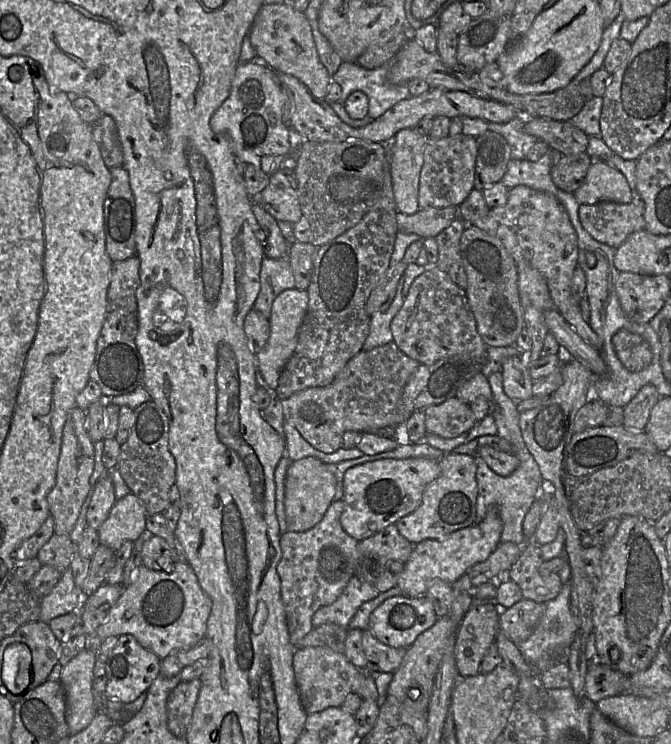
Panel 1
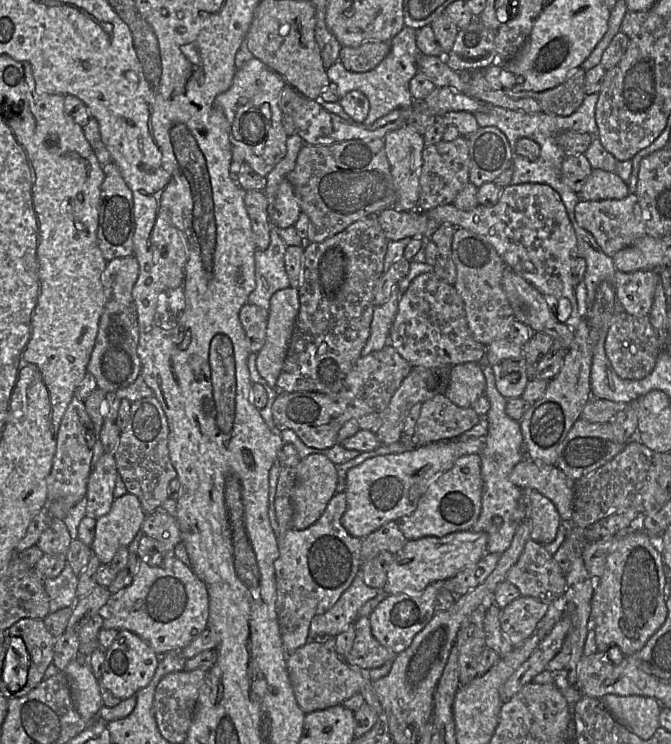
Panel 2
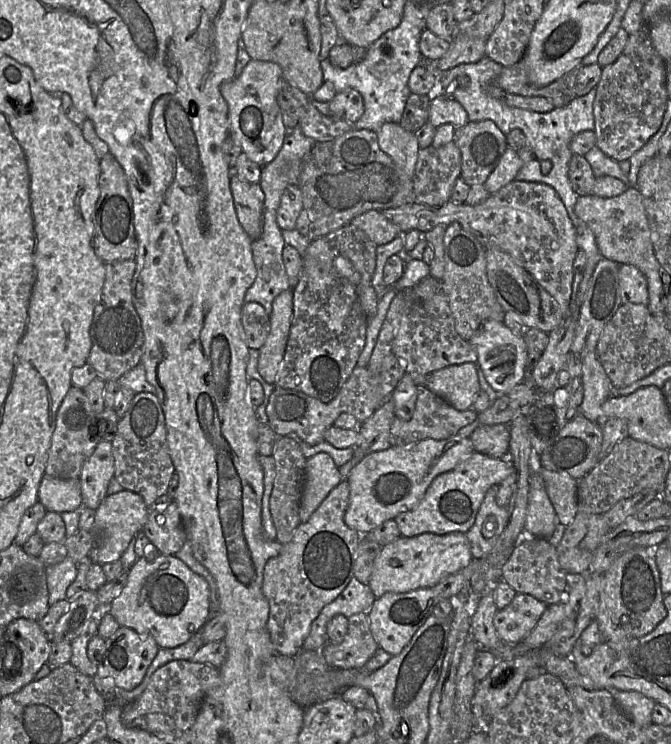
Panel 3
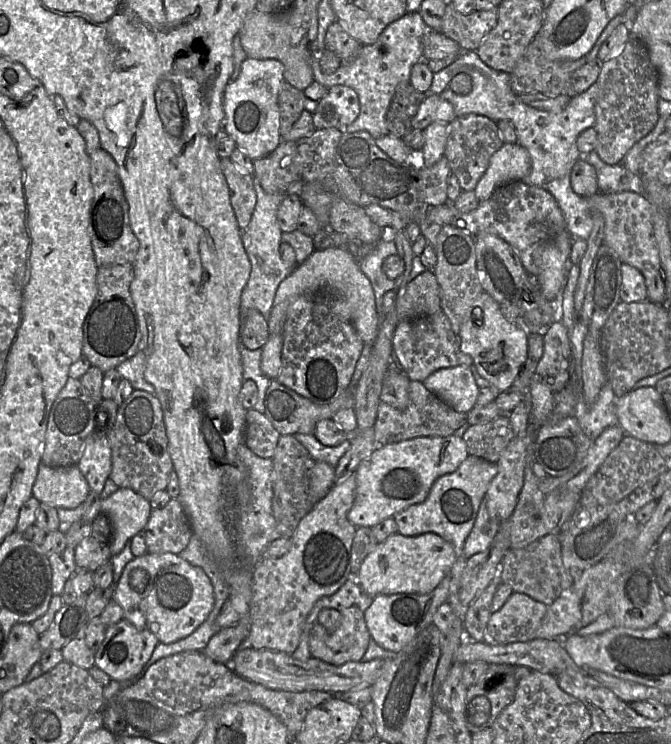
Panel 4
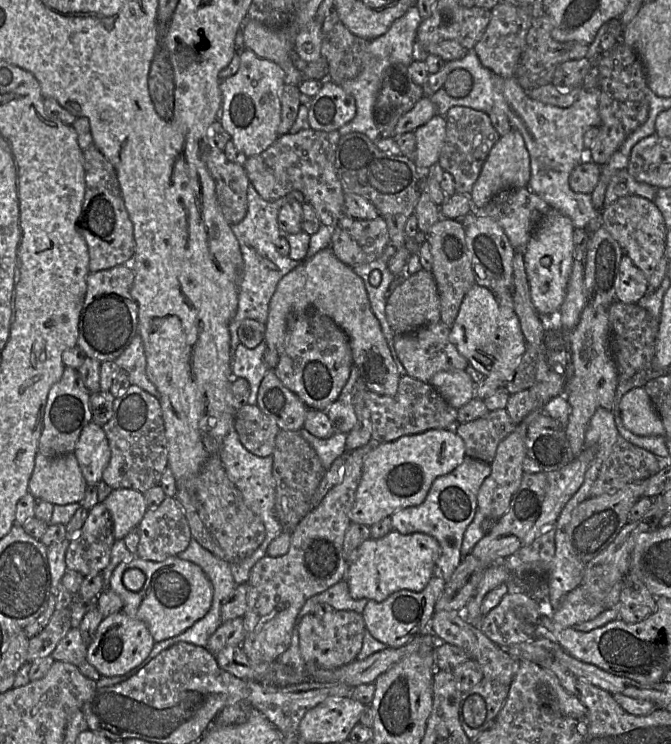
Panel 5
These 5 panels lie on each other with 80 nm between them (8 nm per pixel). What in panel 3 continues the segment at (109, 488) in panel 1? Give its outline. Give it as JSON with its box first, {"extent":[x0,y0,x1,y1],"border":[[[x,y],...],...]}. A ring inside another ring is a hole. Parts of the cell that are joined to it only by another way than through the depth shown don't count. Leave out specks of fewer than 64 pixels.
{"extent":[80,442,115,510],"border":[[[99,442],[92,455],[83,464],[80,483],[82,503],[97,510],[108,496],[107,489],[114,478],[115,465],[110,442]]]}

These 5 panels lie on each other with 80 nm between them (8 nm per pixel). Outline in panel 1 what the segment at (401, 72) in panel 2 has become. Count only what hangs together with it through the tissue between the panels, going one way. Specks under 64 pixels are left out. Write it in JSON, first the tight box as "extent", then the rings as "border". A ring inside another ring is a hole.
{"extent":[331,62,411,120],"border":[[[342,62],[331,81],[340,85],[342,92],[339,102],[345,100],[354,91],[361,91],[368,97],[368,114],[376,120],[402,100],[411,97],[408,84],[394,85],[388,79],[390,64],[369,70],[355,62]]]}

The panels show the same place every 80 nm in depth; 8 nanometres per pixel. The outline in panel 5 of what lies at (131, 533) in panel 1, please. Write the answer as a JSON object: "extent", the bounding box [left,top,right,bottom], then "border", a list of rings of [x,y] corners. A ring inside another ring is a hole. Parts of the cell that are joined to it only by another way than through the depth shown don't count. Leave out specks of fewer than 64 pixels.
{"extent":[102,489,148,541],"border":[[[133,489],[113,490],[102,503],[110,512],[115,541],[135,530],[148,509],[144,495]]]}

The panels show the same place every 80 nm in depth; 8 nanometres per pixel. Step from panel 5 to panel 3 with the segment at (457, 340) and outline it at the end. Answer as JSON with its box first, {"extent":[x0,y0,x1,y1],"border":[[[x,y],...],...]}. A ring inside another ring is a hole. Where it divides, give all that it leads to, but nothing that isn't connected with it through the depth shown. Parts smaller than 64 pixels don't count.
{"extent":[468,320,527,395],"border":[[[487,320],[468,340],[478,355],[477,364],[486,381],[499,394],[506,395],[525,380],[527,347],[524,336],[514,334],[504,322]]]}

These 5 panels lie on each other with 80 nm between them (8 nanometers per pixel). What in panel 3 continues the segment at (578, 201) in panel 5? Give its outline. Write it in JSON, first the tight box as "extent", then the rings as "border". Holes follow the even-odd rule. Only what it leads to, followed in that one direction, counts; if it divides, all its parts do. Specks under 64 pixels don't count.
{"extent":[432,56,603,267],"border":[[[487,56],[483,57],[482,59],[474,63],[460,64],[450,70],[443,71],[443,73],[438,73],[432,95],[446,96],[445,94],[448,91],[449,97],[459,102],[462,105],[462,107],[465,109],[470,121],[491,120],[499,127],[499,129],[503,132],[505,136],[513,129],[519,129],[523,132],[523,134],[526,137],[526,144],[523,148],[516,150],[523,162],[523,165],[519,170],[519,172],[517,173],[515,180],[543,183],[551,186],[556,191],[562,203],[564,204],[567,213],[572,221],[572,224],[575,228],[575,239],[577,242],[578,249],[581,249],[585,252],[587,259],[589,259],[590,257],[598,256],[598,260],[595,263],[595,267],[596,267],[597,263],[603,258],[603,255],[599,251],[592,230],[587,226],[585,222],[579,219],[575,214],[574,208],[579,198],[579,195],[572,189],[568,176],[569,163],[573,156],[573,153],[570,149],[571,140],[576,134],[580,133],[581,131],[585,131],[585,130],[594,131],[595,128],[593,104],[596,96],[596,88],[593,88],[592,90],[590,90],[590,92],[588,92],[584,96],[576,97],[566,106],[554,108],[552,111],[546,113],[534,112],[522,108],[508,106],[503,101],[496,99],[486,93],[486,87],[488,85],[498,85],[497,79],[500,76],[501,72],[503,72],[503,68],[504,67],[502,65],[498,64],[497,62],[495,62],[494,60],[490,59]],[[460,75],[468,76],[469,78],[468,86],[465,88],[451,88],[451,82]],[[544,160],[551,161],[552,163],[552,168],[548,174],[542,174],[541,172],[541,161]]]}

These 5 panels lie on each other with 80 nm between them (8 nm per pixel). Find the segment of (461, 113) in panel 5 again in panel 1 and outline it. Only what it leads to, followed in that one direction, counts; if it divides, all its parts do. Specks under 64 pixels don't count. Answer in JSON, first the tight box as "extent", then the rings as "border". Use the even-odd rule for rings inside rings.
{"extent":[474,130,511,191],"border":[[[487,130],[475,140],[477,154],[474,188],[483,191],[501,181],[511,160],[511,150],[506,139],[492,130]]]}

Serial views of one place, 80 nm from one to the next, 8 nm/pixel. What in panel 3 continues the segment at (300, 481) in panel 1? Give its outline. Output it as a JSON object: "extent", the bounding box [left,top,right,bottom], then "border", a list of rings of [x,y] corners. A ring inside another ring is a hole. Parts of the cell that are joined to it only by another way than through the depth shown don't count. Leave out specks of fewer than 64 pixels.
{"extent":[299,453,340,524],"border":[[[319,453],[307,459],[299,510],[301,524],[309,520],[340,481],[339,469],[330,455]]]}

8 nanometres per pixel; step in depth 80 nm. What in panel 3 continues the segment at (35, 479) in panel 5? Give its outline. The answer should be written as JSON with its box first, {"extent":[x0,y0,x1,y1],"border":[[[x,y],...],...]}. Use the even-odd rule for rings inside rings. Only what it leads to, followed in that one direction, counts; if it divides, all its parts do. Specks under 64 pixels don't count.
{"extent":[38,474,82,513],"border":[[[44,474],[38,489],[38,502],[42,503],[47,511],[63,513],[76,510],[82,504],[80,478],[61,479]]]}

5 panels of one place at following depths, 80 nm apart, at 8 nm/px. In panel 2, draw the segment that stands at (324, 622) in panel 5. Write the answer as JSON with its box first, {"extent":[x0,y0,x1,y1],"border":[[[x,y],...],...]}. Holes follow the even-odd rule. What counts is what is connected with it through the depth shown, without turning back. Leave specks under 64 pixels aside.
{"extent":[343,616,395,670],"border":[[[359,616],[354,622],[354,627],[354,643],[348,654],[343,657],[350,666],[370,670],[382,666],[387,661],[393,661],[395,654],[374,637],[369,617]]]}

